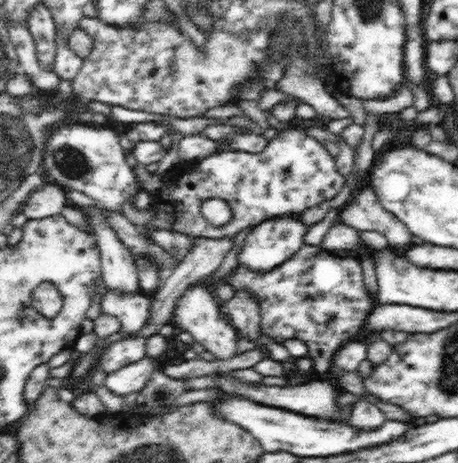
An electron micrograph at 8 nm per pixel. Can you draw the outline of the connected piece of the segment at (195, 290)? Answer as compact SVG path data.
M194 284L192 288L188 288L184 294L180 295L180 298L176 301L176 310L174 310L175 327L190 332L194 341L202 344L204 350L214 354L216 359L229 359L240 353L237 351L239 334L230 325L230 322L226 322L218 303L212 298L210 292L210 288L206 288L202 284Z

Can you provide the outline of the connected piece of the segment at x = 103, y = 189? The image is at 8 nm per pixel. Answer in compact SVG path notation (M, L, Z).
M76 123L62 125L51 132L41 170L48 175L48 182L56 183L66 191L78 190L108 211L122 213L122 206L138 194L137 177L126 160L119 134L114 130Z

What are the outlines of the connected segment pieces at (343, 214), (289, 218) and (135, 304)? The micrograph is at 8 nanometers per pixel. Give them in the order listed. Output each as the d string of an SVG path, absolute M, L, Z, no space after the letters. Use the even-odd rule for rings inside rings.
M367 179L339 210L338 217L334 220L336 223L344 223L359 231L376 230L386 237L392 247L405 249L412 245L413 234L410 229L384 210Z
M288 212L288 214L272 216L264 219L260 224L254 225L253 229L243 241L240 253L237 256L238 265L246 265L254 271L269 271L277 267L282 261L293 257L304 244L304 236L308 232L308 226L294 215L298 212Z
M108 290L100 300L101 312L120 319L120 331L138 332L150 318L151 302L142 294L123 294Z

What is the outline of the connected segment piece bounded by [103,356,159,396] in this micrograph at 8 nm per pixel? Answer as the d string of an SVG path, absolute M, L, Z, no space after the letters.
M146 356L138 362L124 365L114 372L108 373L103 386L114 394L122 396L140 392L156 370L159 370L156 361L152 357Z

